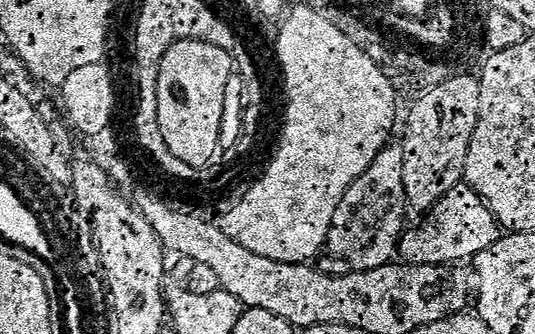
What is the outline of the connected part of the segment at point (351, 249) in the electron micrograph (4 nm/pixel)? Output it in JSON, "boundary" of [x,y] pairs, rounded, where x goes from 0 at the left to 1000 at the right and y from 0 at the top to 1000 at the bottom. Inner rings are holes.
{"boundary":[[[727,434],[707,458],[703,479],[647,566],[632,626],[624,626],[621,671],[609,719],[611,749],[622,751],[662,811],[690,811],[735,784],[742,772],[748,710],[759,689],[755,632],[755,545],[751,542],[751,494],[755,491],[755,443],[748,434]]]}

